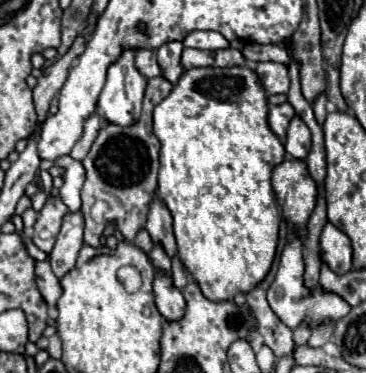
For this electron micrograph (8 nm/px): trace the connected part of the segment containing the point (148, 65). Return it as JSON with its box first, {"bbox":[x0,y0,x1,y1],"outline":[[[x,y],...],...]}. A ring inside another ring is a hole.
{"bbox":[135,48,161,78],"outline":[[[143,48],[141,52],[137,52],[137,56],[135,56],[135,64],[137,64],[139,72],[141,72],[145,78],[161,76],[161,66],[157,64],[155,52],[149,50],[149,48]]]}

